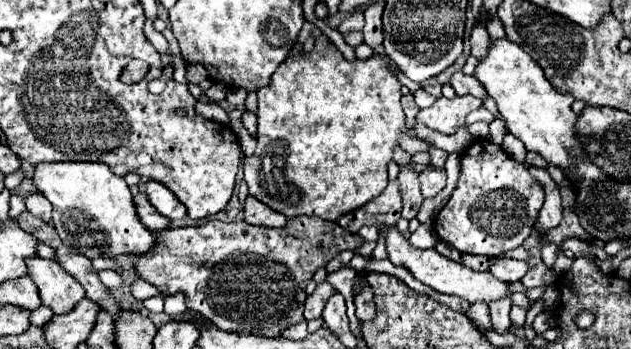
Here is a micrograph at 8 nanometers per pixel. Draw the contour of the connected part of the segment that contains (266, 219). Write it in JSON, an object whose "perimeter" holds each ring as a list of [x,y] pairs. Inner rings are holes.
{"perimeter":[[[248,195],[244,203],[244,219],[252,225],[264,225],[264,227],[284,227],[286,225],[286,217],[282,213],[270,211],[270,207],[266,207],[258,199],[252,199],[252,195]]]}

